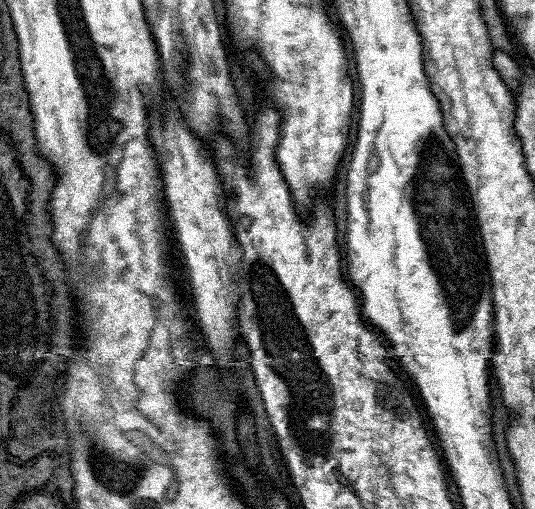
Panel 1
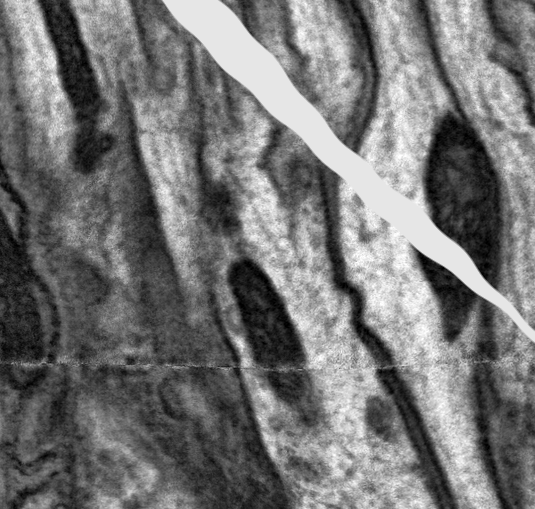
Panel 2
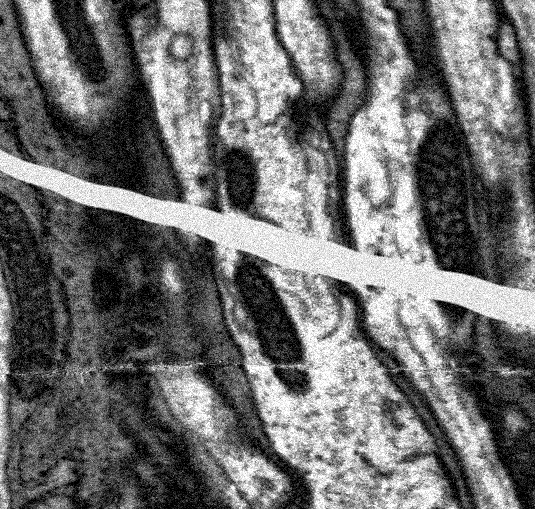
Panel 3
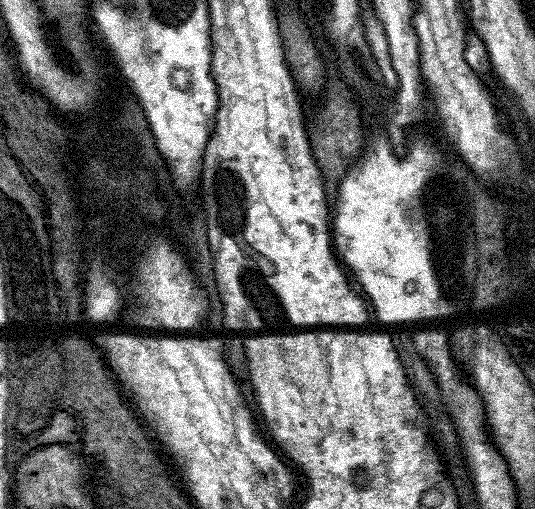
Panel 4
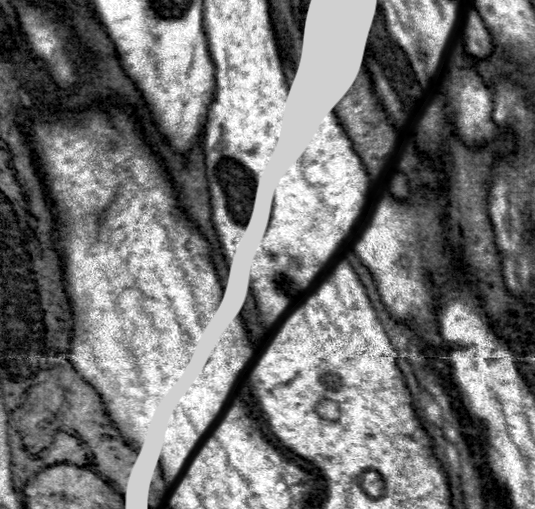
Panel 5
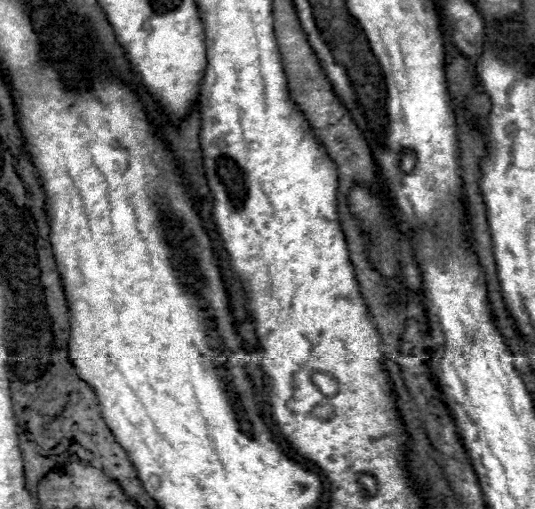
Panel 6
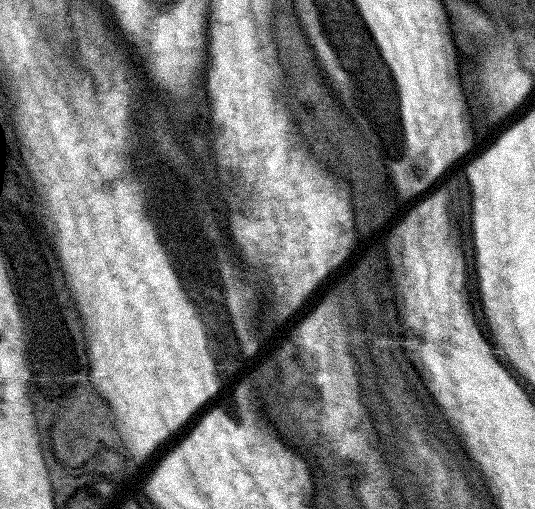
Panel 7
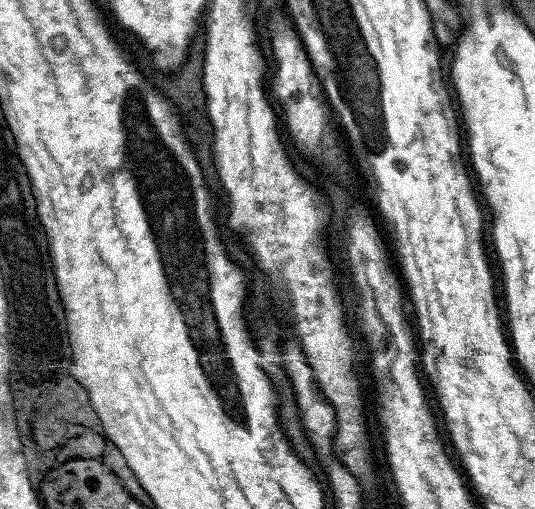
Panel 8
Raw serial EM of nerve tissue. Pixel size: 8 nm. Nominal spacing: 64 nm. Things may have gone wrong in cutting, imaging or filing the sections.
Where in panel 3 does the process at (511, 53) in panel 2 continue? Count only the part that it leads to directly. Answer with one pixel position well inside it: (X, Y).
(509, 46)

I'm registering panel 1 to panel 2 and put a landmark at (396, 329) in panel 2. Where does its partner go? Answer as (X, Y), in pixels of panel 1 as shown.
(400, 321)

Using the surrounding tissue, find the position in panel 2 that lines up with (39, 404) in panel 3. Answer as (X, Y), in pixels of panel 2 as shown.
(34, 391)

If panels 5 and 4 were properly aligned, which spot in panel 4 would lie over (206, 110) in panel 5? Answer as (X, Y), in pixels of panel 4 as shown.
(206, 116)

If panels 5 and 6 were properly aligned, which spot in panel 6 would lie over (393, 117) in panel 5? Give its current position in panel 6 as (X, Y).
(354, 100)

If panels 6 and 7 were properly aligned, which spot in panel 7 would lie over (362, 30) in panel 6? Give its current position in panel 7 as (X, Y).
(372, 37)

